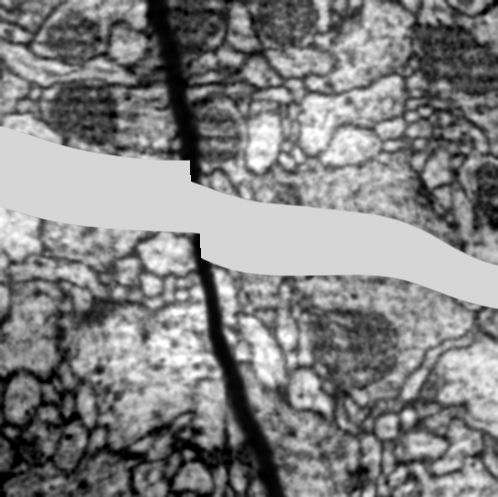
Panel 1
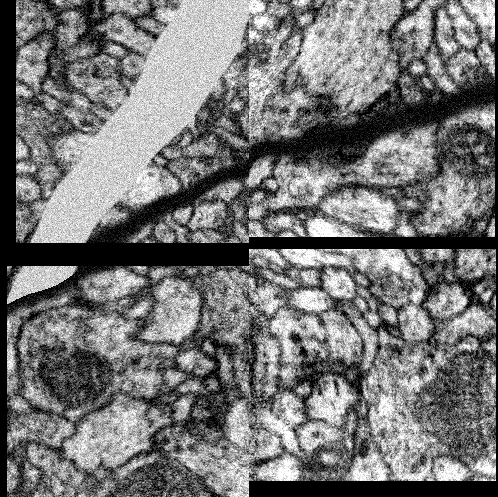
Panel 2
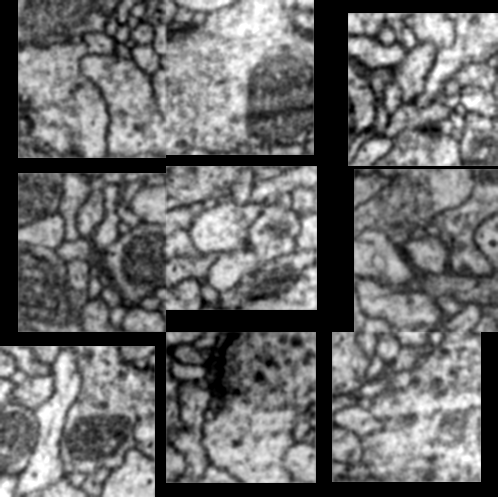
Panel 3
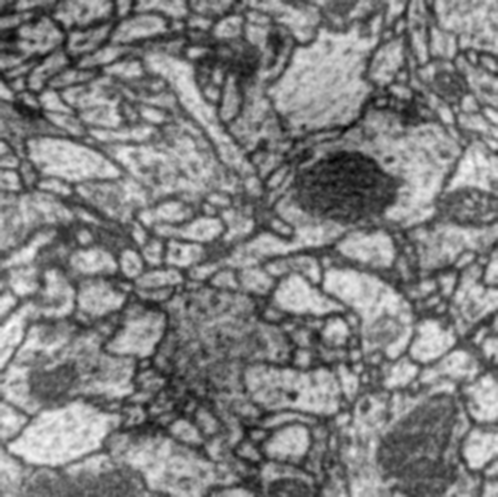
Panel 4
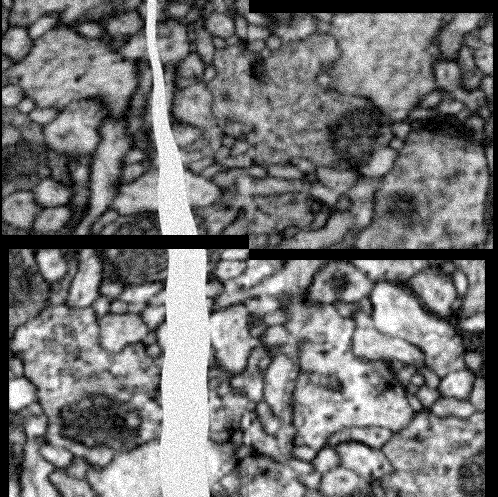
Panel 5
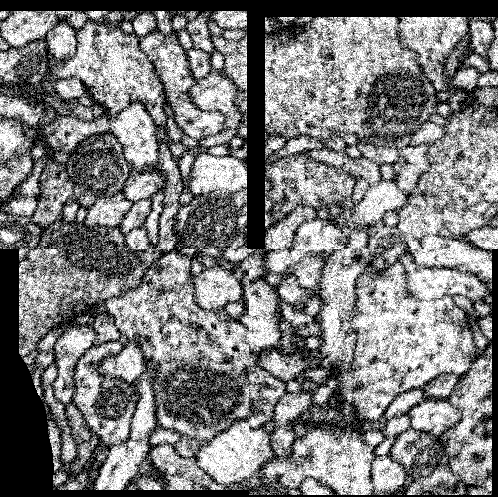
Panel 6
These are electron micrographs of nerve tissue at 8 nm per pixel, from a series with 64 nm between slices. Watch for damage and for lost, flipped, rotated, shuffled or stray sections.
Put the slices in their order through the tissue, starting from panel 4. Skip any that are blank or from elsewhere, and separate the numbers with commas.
4, 2, 5, 6, 1, 3

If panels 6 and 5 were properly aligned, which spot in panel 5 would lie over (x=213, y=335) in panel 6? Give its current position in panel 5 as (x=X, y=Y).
(x=122, y=368)

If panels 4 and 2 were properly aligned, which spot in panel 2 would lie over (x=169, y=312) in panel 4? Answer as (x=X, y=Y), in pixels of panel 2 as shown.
(x=196, y=293)

